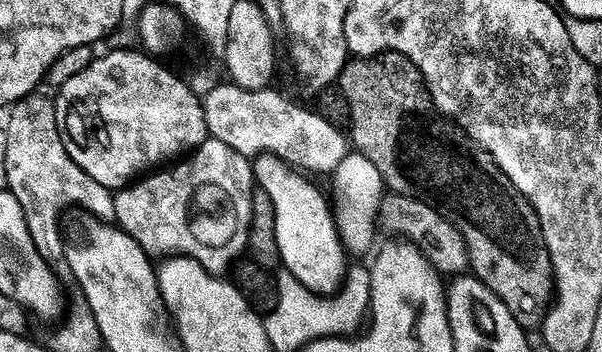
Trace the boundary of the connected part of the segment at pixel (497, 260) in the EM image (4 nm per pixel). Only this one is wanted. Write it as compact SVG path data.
M385 50L383 54L373 54L370 58L351 57L338 74L336 85L338 89L344 92L344 96L350 105L349 141L357 153L362 154L368 160L372 160L373 164L376 164L376 169L380 172L385 189L396 194L403 194L409 198L419 198L421 202L427 202L432 208L436 208L438 214L443 214L458 229L464 240L466 261L473 277L479 278L502 301L504 308L508 308L508 312L512 312L512 316L523 328L537 327L541 323L542 317L546 315L546 309L550 306L554 296L554 269L552 268L552 260L548 256L548 248L542 239L542 229L538 223L538 217L530 201L515 188L508 180L508 176L504 176L504 172L494 163L492 156L483 146L479 146L477 142L471 140L462 127L454 125L449 118L439 114L433 100L430 98L430 93L426 91L426 82L422 78L422 73L418 71L412 60L408 60L408 56L404 56L395 50Z

